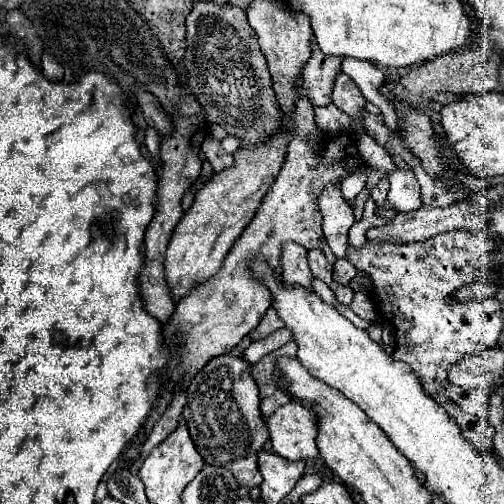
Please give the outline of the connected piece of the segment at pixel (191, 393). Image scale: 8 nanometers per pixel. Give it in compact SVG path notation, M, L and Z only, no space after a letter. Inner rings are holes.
M231 352L215 356L195 374L187 390L183 420L205 464L231 468L241 486L253 488L261 484L257 452L265 446L269 432L261 416L261 398L251 376L251 364L243 356L233 356Z

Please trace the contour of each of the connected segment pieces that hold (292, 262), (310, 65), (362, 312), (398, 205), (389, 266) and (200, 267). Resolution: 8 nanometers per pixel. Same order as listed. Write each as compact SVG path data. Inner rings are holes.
M287 244L287 248L283 248L283 282L313 292L311 280L313 274L307 266L307 250L299 248L299 244Z
M311 38L311 50L313 54L301 72L301 86L307 90L307 96L313 106L327 106L331 104L331 84L341 70L343 58L325 56L319 50L315 38Z
M355 292L355 298L353 302L349 304L351 310L359 316L359 318L365 318L369 322L373 322L377 318L377 308L375 308L375 302L365 294L365 292Z
M397 168L397 172L389 176L389 182L391 182L391 188L389 188L387 200L397 212L409 214L409 212L419 210L419 206L423 206L421 196L419 196L419 184L413 172L405 172Z
M447 232L443 236L435 236L431 240L415 242L415 244L367 244L363 250L355 250L349 246L347 258L355 264L359 272L365 272L373 282L375 302L383 308L383 316L395 326L397 334L397 348L393 352L395 360L407 362L411 368L415 368L415 374L423 380L423 386L429 394L441 392L447 384L447 372L459 364L465 356L491 350L499 334L503 330L503 304L497 298L485 298L485 300L469 300L469 302L453 302L451 296L455 290L463 284L469 284L473 274L477 272L477 266L481 258L491 256L491 246L497 250L495 238L485 234L471 234L471 232Z
M279 136L279 140L271 140L267 148L255 148L255 152L243 152L243 148L237 150L235 166L215 174L195 194L191 208L175 226L165 256L165 280L175 300L185 296L195 286L195 282L207 280L221 268L225 254L239 238L243 228L251 222L251 216L259 206L259 198L267 194L267 184L275 180L275 172L279 170L279 164L283 164L285 142L287 140Z

